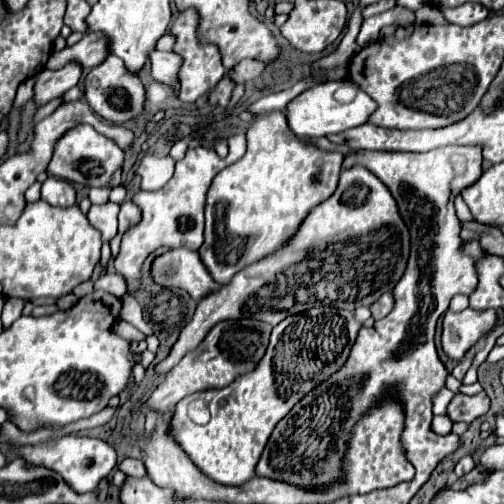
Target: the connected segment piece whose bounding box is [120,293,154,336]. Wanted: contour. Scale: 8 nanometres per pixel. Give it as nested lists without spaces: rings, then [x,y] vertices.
[[[128,293],[121,298],[121,301],[123,306],[120,312],[120,318],[132,324],[145,336],[154,334],[152,325],[144,321],[142,307],[139,306],[140,303]]]

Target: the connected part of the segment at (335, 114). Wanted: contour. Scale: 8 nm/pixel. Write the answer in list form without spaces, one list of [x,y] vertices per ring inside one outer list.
[[[324,83],[324,85],[312,87],[312,89],[304,91],[302,95],[298,95],[298,97],[288,105],[288,109],[286,109],[284,113],[286,113],[286,117],[288,117],[290,129],[292,129],[298,137],[312,137],[312,139],[318,139],[318,137],[326,137],[326,135],[340,133],[340,131],[358,127],[358,125],[362,125],[362,123],[368,123],[368,117],[372,115],[372,111],[376,111],[376,103],[374,103],[362,89],[358,89],[354,101],[350,101],[350,103],[340,103],[340,101],[334,99],[336,87],[338,87],[338,83]]]

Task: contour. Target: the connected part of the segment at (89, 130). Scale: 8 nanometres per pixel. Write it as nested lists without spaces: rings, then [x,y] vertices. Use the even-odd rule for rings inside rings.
[[[80,125],[60,137],[52,161],[48,165],[48,171],[50,175],[70,183],[80,183],[86,187],[108,187],[112,175],[118,169],[122,169],[122,163],[124,163],[124,151],[112,139],[102,137],[92,125]]]

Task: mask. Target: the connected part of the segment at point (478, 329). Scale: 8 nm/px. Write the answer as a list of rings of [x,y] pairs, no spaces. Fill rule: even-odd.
[[[464,309],[460,313],[446,311],[444,315],[444,331],[442,331],[442,349],[444,353],[460,361],[464,353],[486,333],[490,333],[498,323],[498,315],[492,309],[476,311]]]

